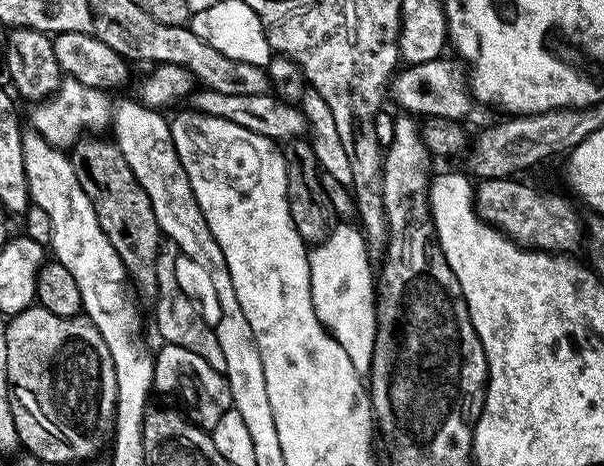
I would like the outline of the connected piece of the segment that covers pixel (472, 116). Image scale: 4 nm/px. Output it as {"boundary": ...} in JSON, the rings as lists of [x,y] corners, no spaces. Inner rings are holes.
{"boundary":[[[440,57],[433,61],[404,66],[389,84],[390,102],[392,99],[399,106],[400,112],[416,117],[429,115],[449,117],[450,119],[466,121],[468,124],[476,123],[476,128],[479,129],[488,126],[493,119],[491,117],[492,112],[475,102],[475,97],[469,86],[469,75],[464,64],[458,58],[447,58]]]}

